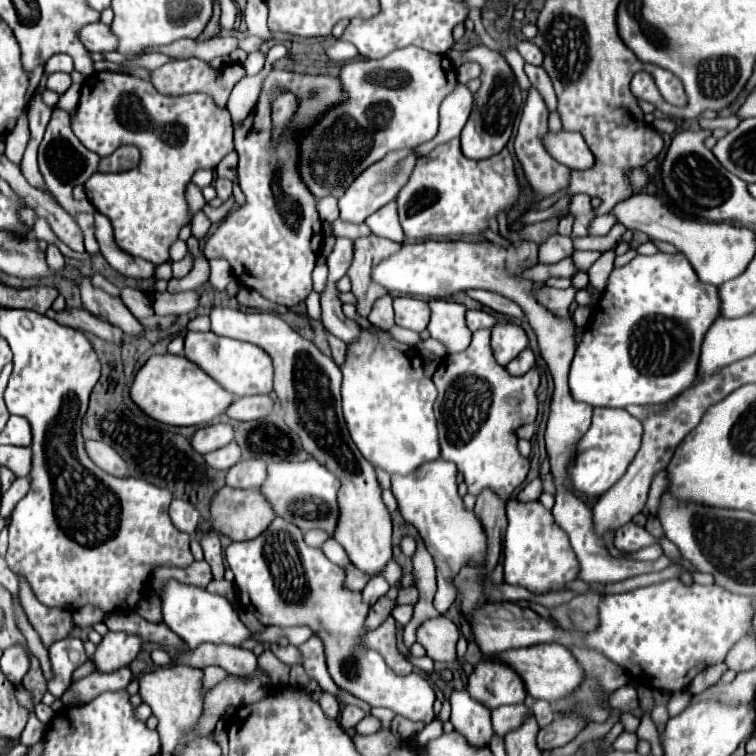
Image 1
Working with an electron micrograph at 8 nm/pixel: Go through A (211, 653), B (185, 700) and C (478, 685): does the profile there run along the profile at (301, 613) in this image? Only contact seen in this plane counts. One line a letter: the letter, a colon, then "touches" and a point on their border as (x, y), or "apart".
A: apart
B: apart
C: apart

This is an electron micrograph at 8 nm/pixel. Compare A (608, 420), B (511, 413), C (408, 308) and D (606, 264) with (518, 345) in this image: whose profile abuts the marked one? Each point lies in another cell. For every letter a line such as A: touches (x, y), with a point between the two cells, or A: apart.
A: apart
B: touches (492, 351)
C: apart
D: apart

